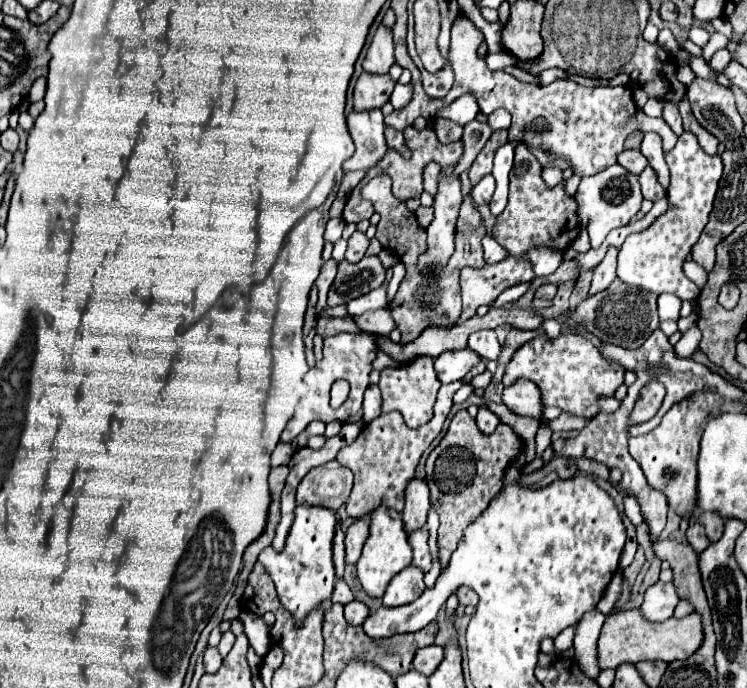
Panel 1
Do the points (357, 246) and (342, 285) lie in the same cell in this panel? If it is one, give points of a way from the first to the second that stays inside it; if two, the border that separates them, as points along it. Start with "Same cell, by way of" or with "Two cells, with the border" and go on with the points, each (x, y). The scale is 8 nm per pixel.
Two cells, with the border (345, 259), (349, 262), (355, 263), (359, 262), (359, 260), (362, 260), (366, 256)

